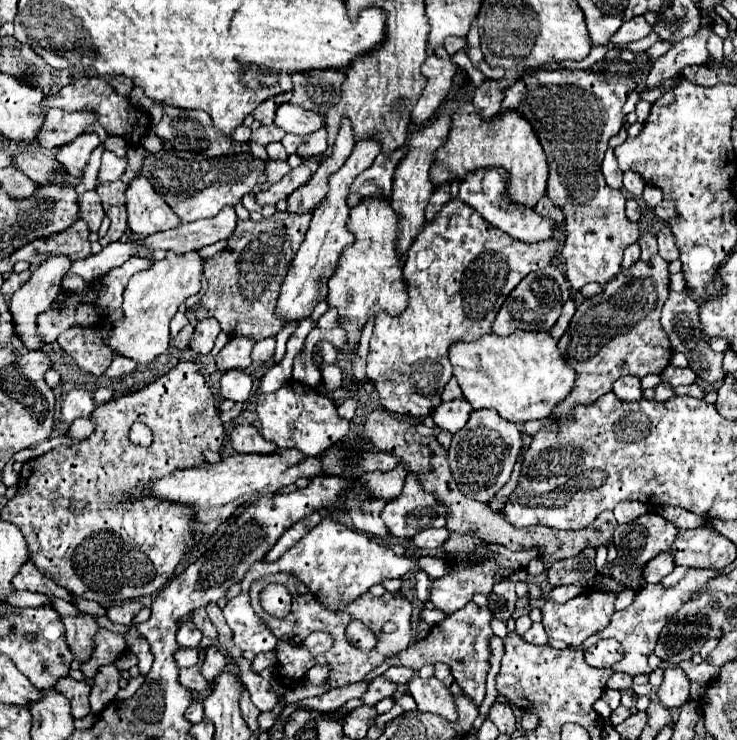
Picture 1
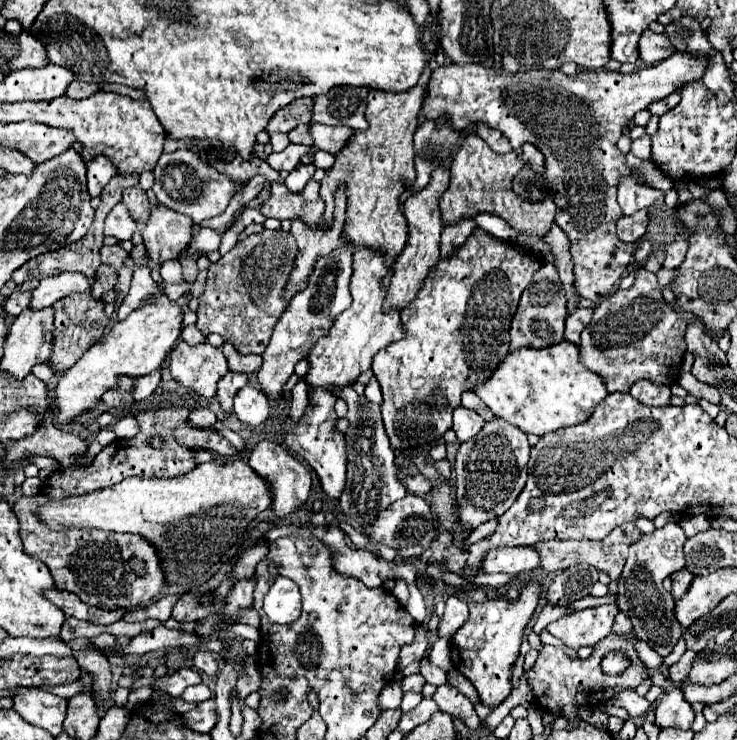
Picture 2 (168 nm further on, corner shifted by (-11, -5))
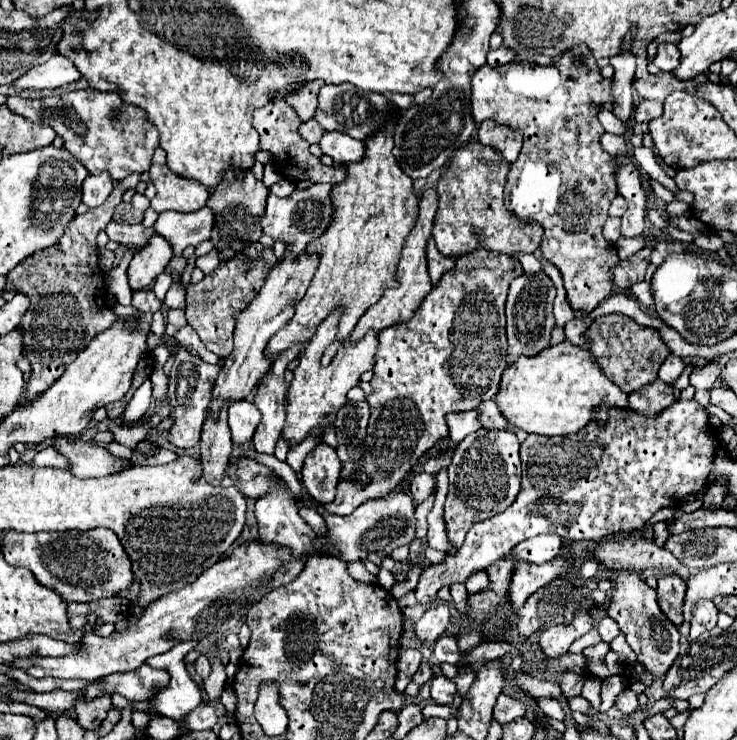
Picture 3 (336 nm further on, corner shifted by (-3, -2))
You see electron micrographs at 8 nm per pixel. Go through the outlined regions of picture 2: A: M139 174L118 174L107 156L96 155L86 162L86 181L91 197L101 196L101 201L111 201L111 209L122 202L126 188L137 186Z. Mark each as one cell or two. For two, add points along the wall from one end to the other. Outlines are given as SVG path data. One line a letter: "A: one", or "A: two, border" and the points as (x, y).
A: two, border (117, 173), (101, 189), (101, 195)

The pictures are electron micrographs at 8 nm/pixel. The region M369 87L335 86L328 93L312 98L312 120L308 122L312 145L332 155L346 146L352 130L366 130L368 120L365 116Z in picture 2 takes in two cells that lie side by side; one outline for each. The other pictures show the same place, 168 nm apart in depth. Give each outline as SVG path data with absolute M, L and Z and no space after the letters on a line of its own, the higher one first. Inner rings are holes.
M335 86L328 93L312 98L312 120L332 126L345 126L352 130L366 130L368 120L365 116L369 87Z
M314 120L308 122L309 133L311 134L312 145L321 151L332 155L339 154L339 151L346 146L350 140L352 129L345 126L332 126L317 123Z

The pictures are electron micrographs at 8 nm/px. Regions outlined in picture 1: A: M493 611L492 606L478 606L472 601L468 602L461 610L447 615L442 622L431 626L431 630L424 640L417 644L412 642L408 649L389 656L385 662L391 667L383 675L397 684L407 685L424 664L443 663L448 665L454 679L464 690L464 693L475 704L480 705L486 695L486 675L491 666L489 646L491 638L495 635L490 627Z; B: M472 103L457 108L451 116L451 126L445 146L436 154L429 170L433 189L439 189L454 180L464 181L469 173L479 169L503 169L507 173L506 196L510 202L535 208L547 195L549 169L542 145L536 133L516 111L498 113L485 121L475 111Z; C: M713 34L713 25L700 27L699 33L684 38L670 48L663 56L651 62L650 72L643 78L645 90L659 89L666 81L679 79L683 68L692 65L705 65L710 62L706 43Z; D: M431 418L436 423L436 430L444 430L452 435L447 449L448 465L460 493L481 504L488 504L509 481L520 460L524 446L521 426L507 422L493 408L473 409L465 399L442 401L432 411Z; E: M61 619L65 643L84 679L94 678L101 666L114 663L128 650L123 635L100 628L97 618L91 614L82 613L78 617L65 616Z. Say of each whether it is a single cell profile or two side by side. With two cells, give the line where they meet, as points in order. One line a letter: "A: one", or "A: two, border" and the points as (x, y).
A: two, border (391, 667), (400, 664), (411, 667), (416, 671)
B: one
C: one
D: two, border (473, 409), (469, 413), (465, 424), (452, 435)
E: two, border (99, 627), (93, 636), (94, 649), (91, 656), (79, 666)

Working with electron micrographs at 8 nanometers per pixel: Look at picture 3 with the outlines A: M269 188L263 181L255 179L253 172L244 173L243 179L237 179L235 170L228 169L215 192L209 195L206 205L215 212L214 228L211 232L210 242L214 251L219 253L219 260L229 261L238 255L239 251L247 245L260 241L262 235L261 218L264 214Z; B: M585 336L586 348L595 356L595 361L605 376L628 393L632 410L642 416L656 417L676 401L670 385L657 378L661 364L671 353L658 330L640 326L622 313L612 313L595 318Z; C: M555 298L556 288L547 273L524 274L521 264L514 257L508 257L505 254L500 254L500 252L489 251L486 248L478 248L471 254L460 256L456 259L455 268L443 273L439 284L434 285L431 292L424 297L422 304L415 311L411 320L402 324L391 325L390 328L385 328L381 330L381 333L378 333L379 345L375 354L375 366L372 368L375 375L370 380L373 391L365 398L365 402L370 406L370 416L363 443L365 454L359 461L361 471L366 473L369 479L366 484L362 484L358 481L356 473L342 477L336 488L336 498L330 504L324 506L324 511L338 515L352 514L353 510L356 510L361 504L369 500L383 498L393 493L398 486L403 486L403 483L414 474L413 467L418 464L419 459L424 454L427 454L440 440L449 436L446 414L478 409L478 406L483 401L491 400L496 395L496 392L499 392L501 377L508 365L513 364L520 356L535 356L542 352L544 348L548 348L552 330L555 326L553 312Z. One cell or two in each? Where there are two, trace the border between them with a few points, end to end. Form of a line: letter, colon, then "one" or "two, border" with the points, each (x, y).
A: one
B: two, border (657, 379), (645, 383), (638, 389), (628, 393)
C: two, border (523, 273), (510, 282), (504, 305), (505, 337), (507, 341), (505, 358), (507, 365)

